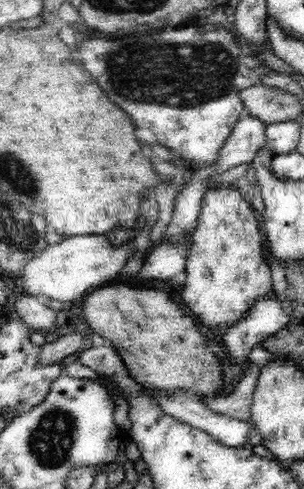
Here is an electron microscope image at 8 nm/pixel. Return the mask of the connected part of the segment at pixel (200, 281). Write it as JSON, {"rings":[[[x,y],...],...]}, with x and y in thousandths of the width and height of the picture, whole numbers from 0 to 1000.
{"rings":[[[760,382],[694,384],[671,391],[668,407],[632,483],[628,513],[609,534],[612,573],[595,607],[609,624],[688,673],[760,671],[776,665],[855,611],[898,597],[891,550],[872,509],[872,485],[855,454],[793,395]]]}

